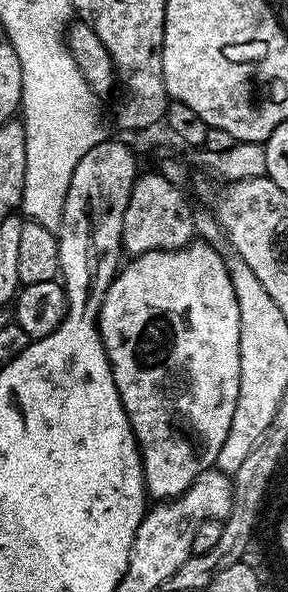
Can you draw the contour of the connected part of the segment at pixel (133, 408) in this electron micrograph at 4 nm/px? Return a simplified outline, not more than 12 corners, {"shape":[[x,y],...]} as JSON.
{"shape":[[208,241],[117,270],[100,339],[144,485],[175,499],[240,396]]}

